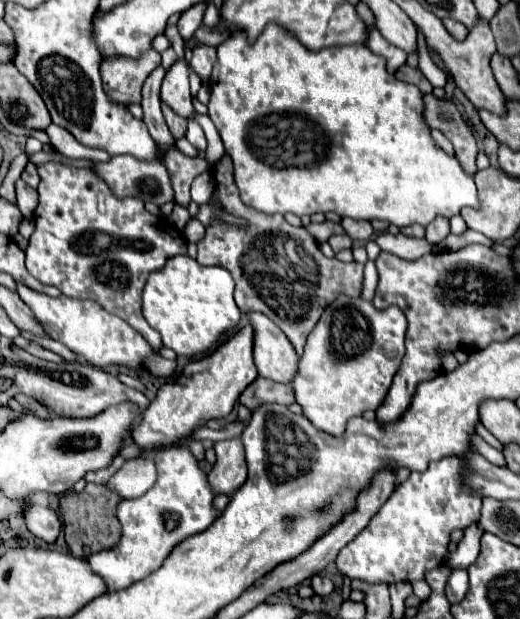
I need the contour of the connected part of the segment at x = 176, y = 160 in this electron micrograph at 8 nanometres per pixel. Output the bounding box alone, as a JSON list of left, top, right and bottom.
[164,149,208,207]

